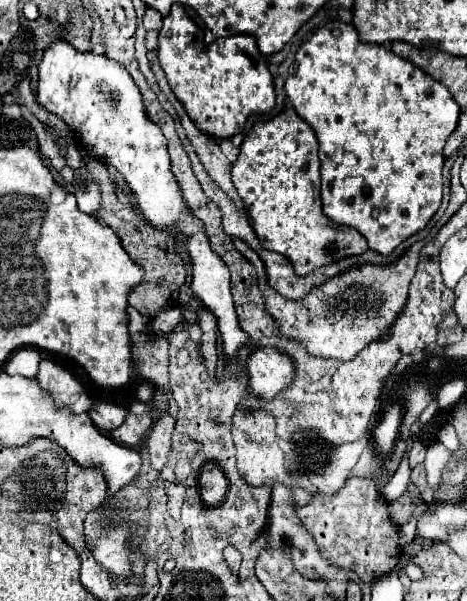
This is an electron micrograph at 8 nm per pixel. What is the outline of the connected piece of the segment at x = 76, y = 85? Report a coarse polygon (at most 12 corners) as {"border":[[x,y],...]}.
{"border":[[67,42],[43,52],[37,102],[173,230],[191,290],[237,326],[229,268],[171,172],[167,138],[125,66]]}

